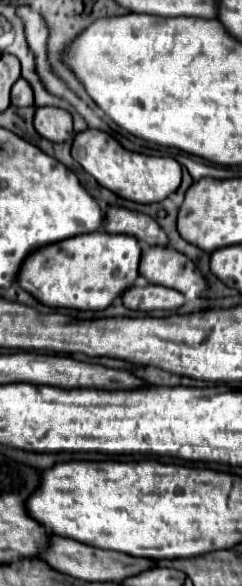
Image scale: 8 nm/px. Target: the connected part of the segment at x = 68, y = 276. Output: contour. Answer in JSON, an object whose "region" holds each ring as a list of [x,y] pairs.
{"region":[[[98,230],[90,236],[74,236],[32,252],[20,268],[18,284],[44,306],[100,312],[134,286],[140,276],[140,258],[142,248],[134,236]]]}

